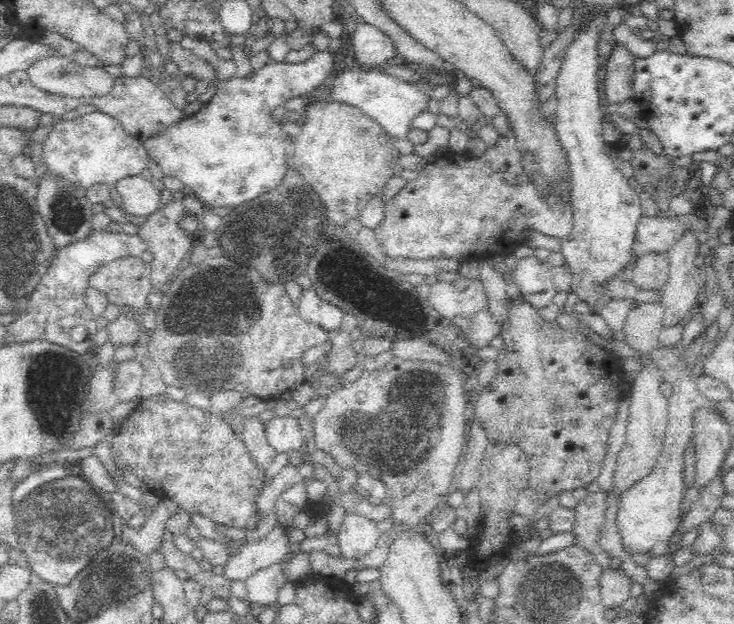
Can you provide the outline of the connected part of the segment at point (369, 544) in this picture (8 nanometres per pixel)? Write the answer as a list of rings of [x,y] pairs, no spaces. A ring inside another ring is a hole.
[[[346,512],[340,516],[338,526],[338,556],[336,558],[358,558],[368,556],[368,552],[378,544],[380,530],[378,522],[368,520],[358,512]]]

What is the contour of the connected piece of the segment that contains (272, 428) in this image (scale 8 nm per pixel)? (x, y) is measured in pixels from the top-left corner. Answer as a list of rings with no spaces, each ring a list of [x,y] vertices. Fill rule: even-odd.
[[[298,414],[272,416],[268,422],[264,422],[264,436],[276,454],[298,448],[304,438],[298,424]]]

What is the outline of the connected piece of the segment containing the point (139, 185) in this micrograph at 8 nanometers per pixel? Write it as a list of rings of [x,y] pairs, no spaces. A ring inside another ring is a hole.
[[[126,176],[116,180],[116,190],[122,196],[122,208],[138,218],[152,216],[162,208],[166,198],[154,190],[152,182],[142,176]]]

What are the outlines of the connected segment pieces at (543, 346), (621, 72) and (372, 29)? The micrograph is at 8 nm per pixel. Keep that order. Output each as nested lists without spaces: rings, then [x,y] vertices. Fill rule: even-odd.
[[[520,292],[512,300],[506,296],[504,308],[500,322],[502,350],[496,358],[498,372],[488,386],[476,386],[468,396],[468,416],[484,428],[490,444],[510,442],[524,450],[530,464],[528,488],[536,494],[540,504],[546,504],[554,496],[574,492],[576,488],[588,488],[598,482],[606,460],[608,438],[618,420],[620,402],[630,398],[632,382],[626,380],[620,358],[612,350],[592,344],[574,328],[560,328],[558,322],[546,322],[526,294]]]
[[[616,46],[606,64],[604,106],[622,104],[634,96],[634,64],[636,58],[624,46]]]
[[[358,20],[356,30],[350,38],[354,46],[354,58],[360,66],[382,66],[398,54],[396,40],[386,30],[366,20]]]

